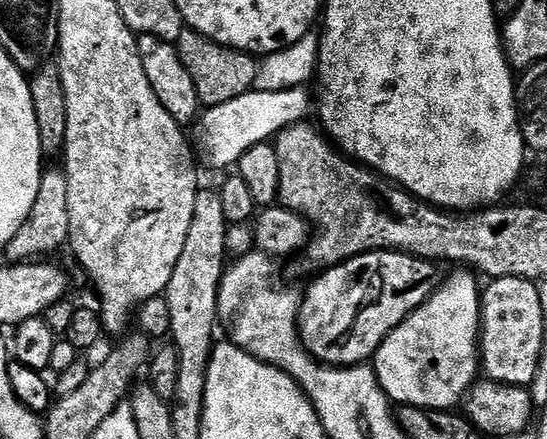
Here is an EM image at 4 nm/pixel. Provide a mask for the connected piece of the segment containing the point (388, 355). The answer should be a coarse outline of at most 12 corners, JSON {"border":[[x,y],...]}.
{"border":[[442,279],[375,353],[392,403],[451,410],[481,374],[481,282]]}

